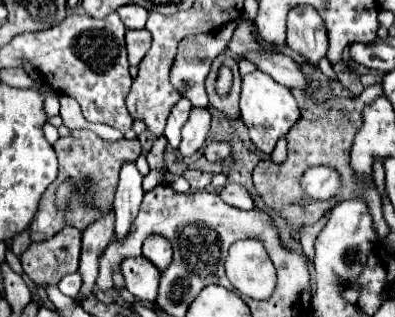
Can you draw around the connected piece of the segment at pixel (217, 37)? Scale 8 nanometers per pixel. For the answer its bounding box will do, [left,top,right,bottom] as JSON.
[171,22,235,108]

